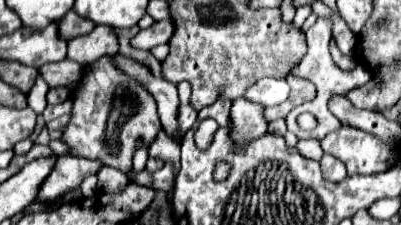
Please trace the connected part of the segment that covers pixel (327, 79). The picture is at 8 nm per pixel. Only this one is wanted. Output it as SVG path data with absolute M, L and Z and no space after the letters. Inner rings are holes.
M318 18L315 24L306 32L306 38L308 38L308 54L306 54L306 56L304 56L304 58L292 68L292 72L290 72L292 76L298 76L298 78L310 80L310 82L316 84L316 88L318 88L318 96L316 96L312 102L306 102L306 104L294 108L294 110L286 116L288 130L294 132L300 140L302 140L302 138L316 138L316 140L322 140L326 134L336 132L342 124L336 120L334 114L330 114L330 110L328 110L328 102L330 102L334 96L344 96L344 94L350 92L352 88L358 88L360 84L364 84L366 80L370 80L370 70L368 70L364 64L358 64L358 68L354 68L354 70L342 70L342 68L338 68L338 66L334 64L334 60L332 60L329 51L330 37L330 20ZM302 112L310 112L310 114L314 114L314 116L320 120L320 124L316 126L316 130L312 130L312 132L304 132L304 130L298 128L298 124L296 124L296 116L302 114Z

